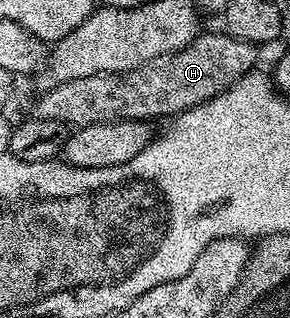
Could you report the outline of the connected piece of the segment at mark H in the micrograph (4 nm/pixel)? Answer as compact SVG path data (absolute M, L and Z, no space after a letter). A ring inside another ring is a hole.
M225 31L219 33L201 32L188 46L175 51L163 61L155 61L136 69L121 71L114 75L93 75L90 78L76 78L74 81L62 82L58 86L47 88L37 101L33 114L37 119L56 120L69 126L80 128L88 124L98 124L108 120L144 120L155 121L158 117L171 118L182 114L198 104L209 102L219 93L224 92L240 77L256 66L257 46L240 41Z

